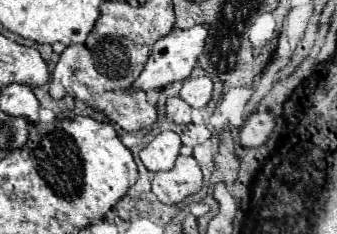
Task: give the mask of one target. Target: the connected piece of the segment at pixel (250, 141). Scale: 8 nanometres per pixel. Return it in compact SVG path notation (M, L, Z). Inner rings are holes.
M267 110L253 112L249 120L243 124L243 130L239 132L239 142L241 146L247 148L257 148L263 146L269 140L269 134L275 128L275 120Z

